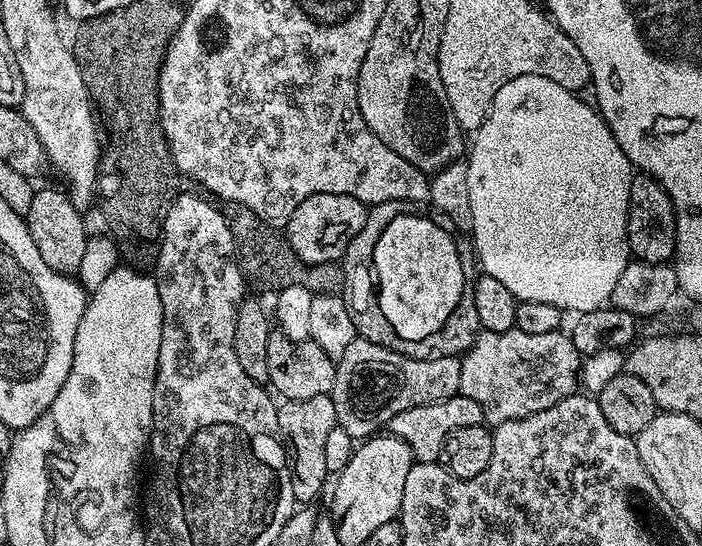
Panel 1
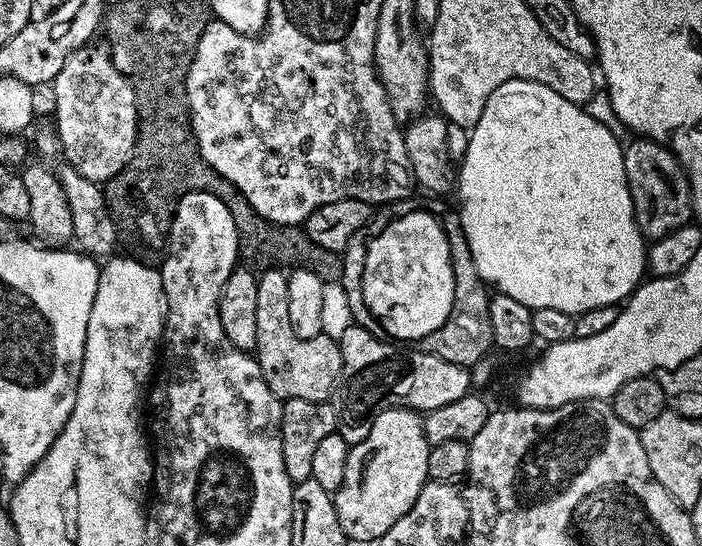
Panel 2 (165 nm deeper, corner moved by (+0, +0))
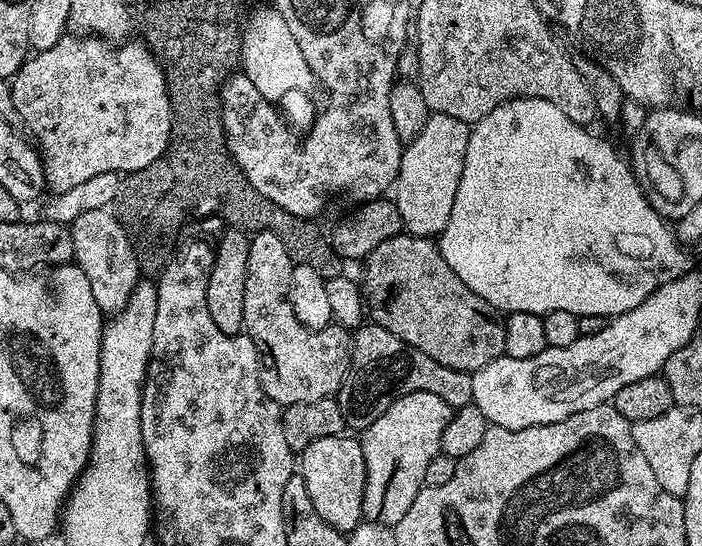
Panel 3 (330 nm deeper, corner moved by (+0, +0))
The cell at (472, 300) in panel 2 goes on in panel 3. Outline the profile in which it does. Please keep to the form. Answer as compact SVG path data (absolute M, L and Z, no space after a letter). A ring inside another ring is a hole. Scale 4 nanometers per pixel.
M409 234L395 236L375 248L364 266L362 288L371 319L442 366L462 370L458 362L456 365L452 362L454 352L460 350L461 344L480 343L480 326L502 323L501 313L490 302L480 300L450 270L446 258L442 258L439 247L431 239Z

